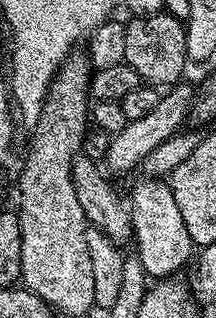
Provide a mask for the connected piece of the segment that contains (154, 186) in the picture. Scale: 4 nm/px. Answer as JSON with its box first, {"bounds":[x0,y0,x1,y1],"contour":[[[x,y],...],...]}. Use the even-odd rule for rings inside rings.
{"bounds":[128,179,196,279],"contour":[[[142,179],[142,182],[128,193],[128,204],[131,208],[130,218],[134,224],[132,245],[135,245],[136,256],[144,267],[147,278],[168,279],[177,269],[182,268],[186,260],[191,260],[196,246],[188,235],[188,226],[176,207],[176,195],[169,184],[162,179]]]}

